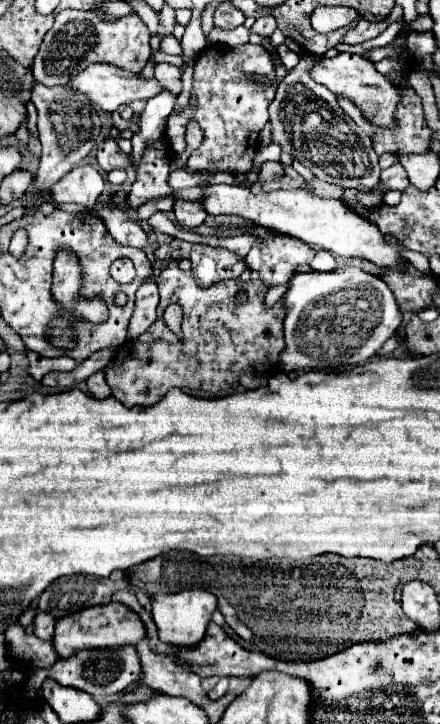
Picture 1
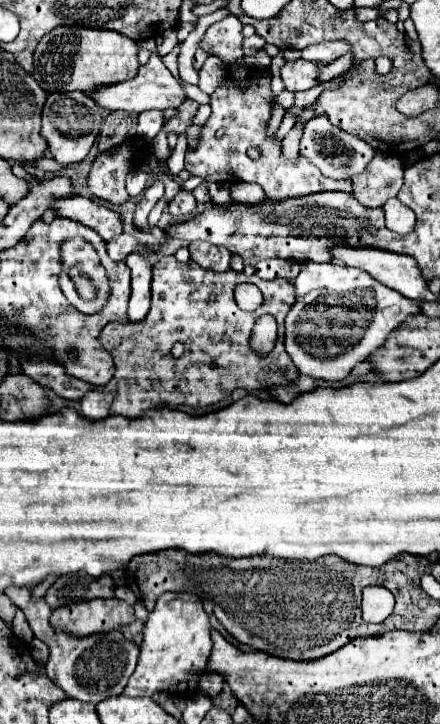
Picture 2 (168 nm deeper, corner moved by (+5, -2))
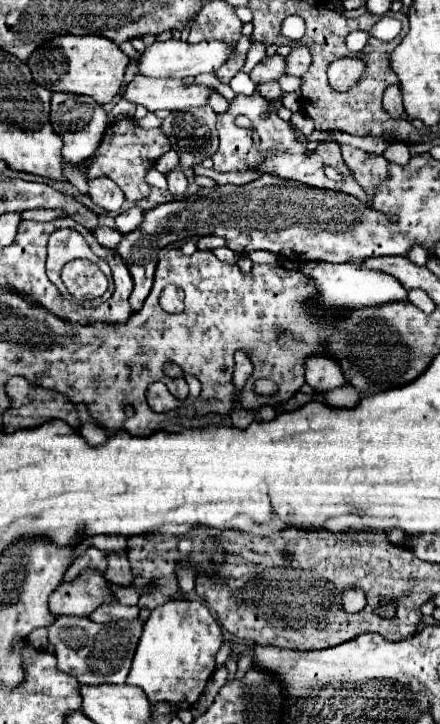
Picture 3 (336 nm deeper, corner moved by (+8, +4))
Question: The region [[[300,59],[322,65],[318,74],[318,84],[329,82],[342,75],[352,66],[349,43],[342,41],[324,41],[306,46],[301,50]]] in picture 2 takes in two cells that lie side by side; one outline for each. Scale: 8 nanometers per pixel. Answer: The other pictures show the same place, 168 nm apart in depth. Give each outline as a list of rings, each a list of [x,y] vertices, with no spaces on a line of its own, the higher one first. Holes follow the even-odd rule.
[[[324,41],[303,48],[300,59],[325,67],[333,63],[336,58],[348,53],[350,53],[349,43],[342,41]]]
[[[351,53],[344,54],[339,58],[336,58],[333,63],[322,67],[318,74],[318,84],[329,82],[333,78],[337,78],[342,75],[345,76],[345,72],[352,66],[352,55]]]

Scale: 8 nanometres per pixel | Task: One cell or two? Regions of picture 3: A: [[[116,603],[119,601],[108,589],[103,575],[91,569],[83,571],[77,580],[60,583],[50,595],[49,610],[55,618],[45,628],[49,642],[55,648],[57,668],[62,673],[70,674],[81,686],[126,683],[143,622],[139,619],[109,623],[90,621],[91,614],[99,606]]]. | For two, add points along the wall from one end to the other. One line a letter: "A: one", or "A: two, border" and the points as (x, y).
A: two, border (55, 616), (67, 614), (89, 617)

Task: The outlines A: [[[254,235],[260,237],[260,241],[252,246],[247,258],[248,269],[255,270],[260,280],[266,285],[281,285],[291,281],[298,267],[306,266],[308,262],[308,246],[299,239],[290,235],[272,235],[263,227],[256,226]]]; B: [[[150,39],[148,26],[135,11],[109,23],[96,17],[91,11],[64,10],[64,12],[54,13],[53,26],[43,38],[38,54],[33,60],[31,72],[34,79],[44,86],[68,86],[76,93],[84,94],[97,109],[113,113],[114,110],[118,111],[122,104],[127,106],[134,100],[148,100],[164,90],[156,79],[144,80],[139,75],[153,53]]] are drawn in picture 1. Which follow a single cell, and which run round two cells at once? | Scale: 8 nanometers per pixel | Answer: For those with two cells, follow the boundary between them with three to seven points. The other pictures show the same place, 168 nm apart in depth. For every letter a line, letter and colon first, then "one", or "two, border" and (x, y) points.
A: one
B: two, border (138, 73), (130, 72), (113, 63), (92, 62), (84, 67), (68, 85)

